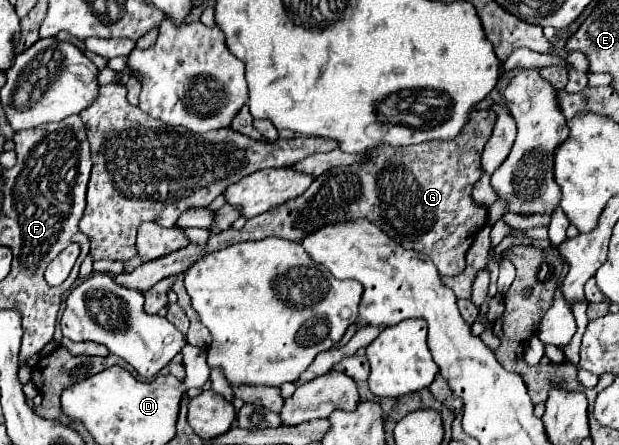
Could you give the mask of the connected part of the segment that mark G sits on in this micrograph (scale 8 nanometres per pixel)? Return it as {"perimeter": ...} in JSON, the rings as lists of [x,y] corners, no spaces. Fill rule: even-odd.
{"perimeter":[[[474,111],[470,123],[462,129],[462,135],[448,143],[426,141],[410,147],[374,147],[374,151],[368,151],[364,163],[324,171],[312,181],[304,195],[248,219],[242,231],[228,229],[210,235],[206,245],[190,243],[164,259],[142,263],[132,273],[116,275],[116,283],[136,291],[146,291],[168,275],[180,275],[190,267],[190,263],[202,259],[206,253],[214,253],[216,249],[224,249],[238,241],[260,241],[266,237],[302,241],[308,233],[324,225],[360,217],[378,225],[398,245],[430,257],[440,275],[458,275],[466,267],[466,251],[488,219],[488,209],[472,199],[472,187],[484,173],[480,157],[492,135],[494,123],[494,111]]]}

